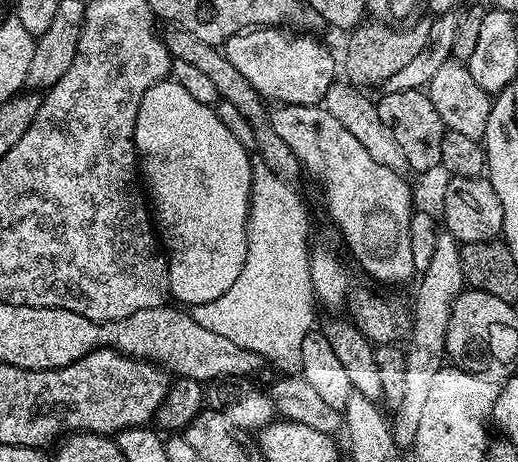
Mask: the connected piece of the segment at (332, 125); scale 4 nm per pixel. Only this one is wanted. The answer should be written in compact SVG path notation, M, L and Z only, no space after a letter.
M275 104L269 110L268 120L272 131L276 131L276 135L280 135L280 139L284 139L284 143L288 143L288 147L292 147L292 155L296 155L298 162L302 164L303 170L307 174L311 173L316 180L322 184L322 193L326 196L326 209L330 212L330 217L336 224L342 228L342 237L346 240L346 245L350 248L350 253L356 260L362 264L362 269L370 277L375 277L378 281L406 281L410 276L416 273L414 264L412 263L412 245L410 239L410 217L416 212L414 205L414 197L410 194L410 185L402 178L403 174L396 169L389 169L380 163L376 163L376 159L372 159L372 155L368 155L368 151L364 151L364 147L360 143L360 139L356 139L348 131L344 131L344 127L340 127L337 119L332 119L332 115L322 105L280 105Z

